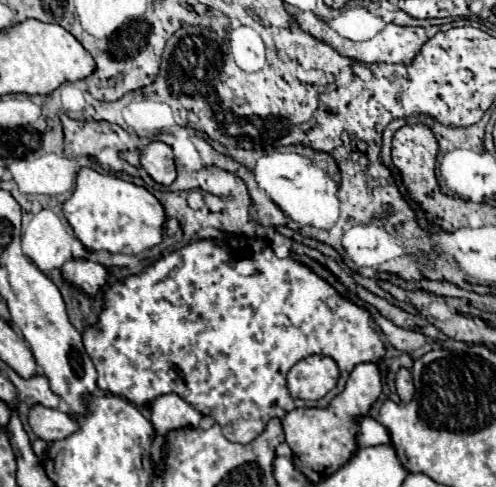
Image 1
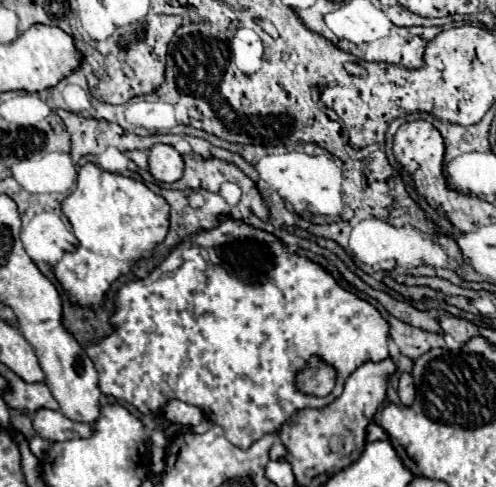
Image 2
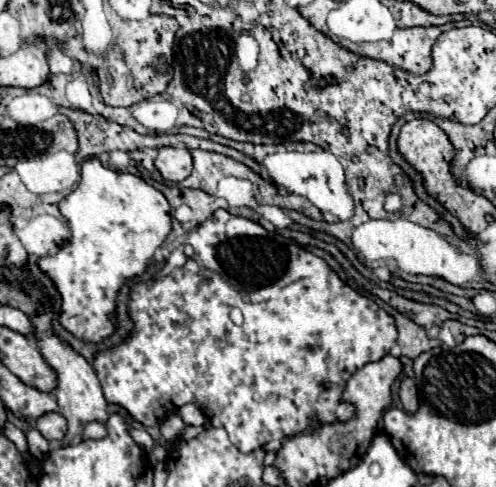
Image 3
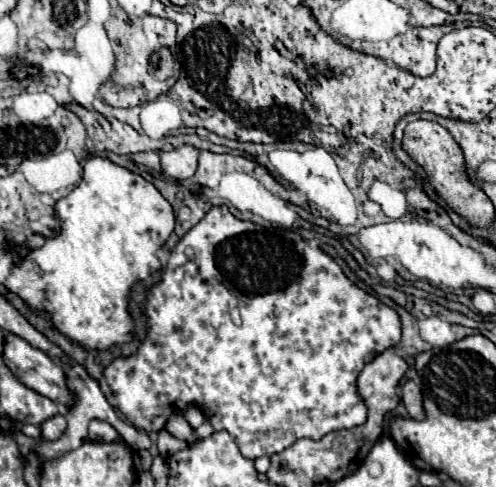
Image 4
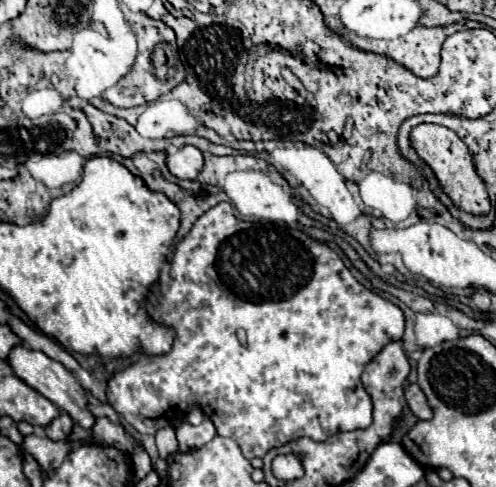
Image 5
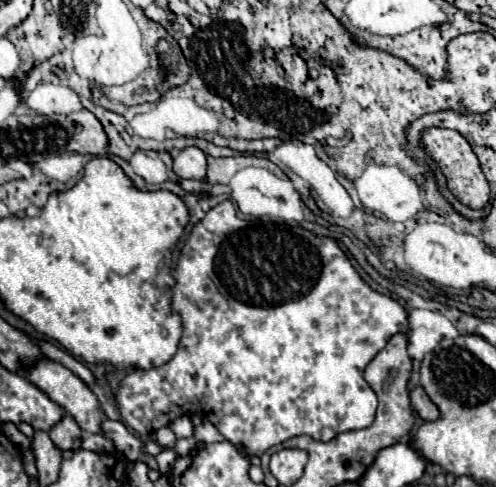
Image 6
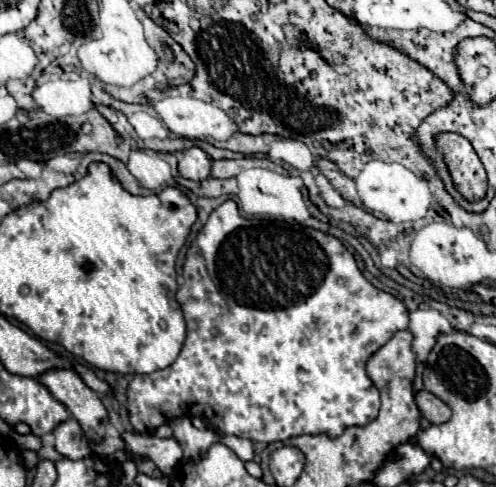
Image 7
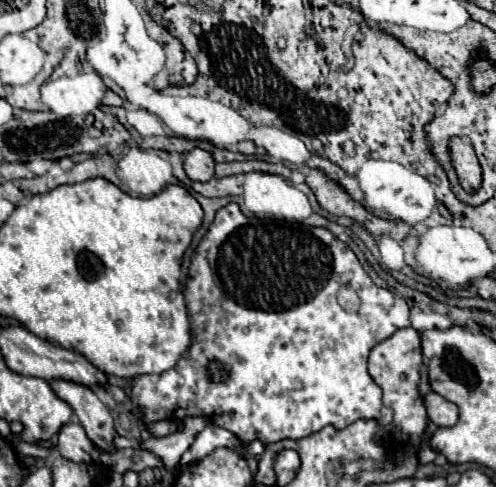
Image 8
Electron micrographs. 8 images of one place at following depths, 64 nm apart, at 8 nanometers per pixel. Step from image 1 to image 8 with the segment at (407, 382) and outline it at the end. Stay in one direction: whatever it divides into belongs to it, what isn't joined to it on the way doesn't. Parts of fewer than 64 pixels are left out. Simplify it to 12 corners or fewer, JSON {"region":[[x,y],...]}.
{"region":[[436,392],[422,400],[428,418],[436,426],[454,426],[456,404]]}

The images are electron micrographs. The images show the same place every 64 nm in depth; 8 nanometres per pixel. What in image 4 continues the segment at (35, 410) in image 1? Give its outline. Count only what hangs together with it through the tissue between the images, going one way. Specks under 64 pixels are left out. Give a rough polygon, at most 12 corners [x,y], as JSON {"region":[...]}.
{"region":[[62,414],[40,424],[44,440],[58,440],[66,430]]}

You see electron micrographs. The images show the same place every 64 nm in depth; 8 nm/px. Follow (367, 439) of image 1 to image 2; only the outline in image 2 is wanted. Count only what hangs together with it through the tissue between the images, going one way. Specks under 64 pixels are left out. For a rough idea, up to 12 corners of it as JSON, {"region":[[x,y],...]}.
{"region":[[376,422],[368,424],[366,440],[386,440],[388,434]]}

